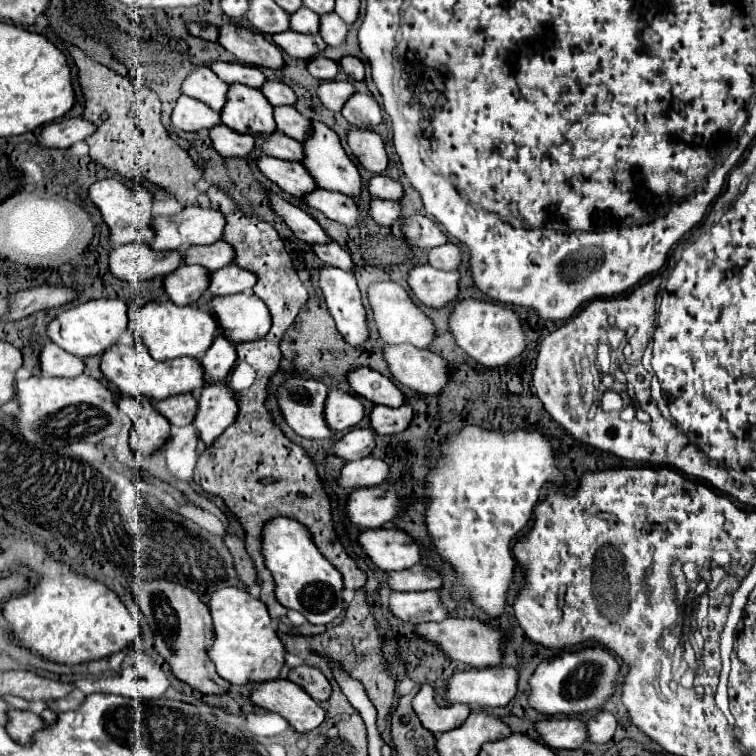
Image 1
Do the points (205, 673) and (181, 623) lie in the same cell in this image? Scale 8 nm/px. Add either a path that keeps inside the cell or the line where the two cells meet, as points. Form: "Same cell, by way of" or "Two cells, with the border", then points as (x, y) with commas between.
Same cell, by way of (191, 649)

